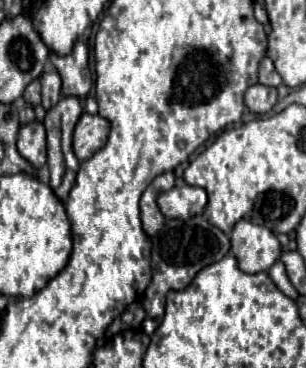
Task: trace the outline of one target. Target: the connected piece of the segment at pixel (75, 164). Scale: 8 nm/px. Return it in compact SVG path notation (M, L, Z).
M63 96L51 110L47 110L47 116L45 116L45 130L47 130L47 152L49 152L49 170L51 170L51 188L53 192L65 202L67 196L69 196L69 190L75 182L75 174L79 170L79 160L77 156L73 154L73 146L71 146L71 140L73 140L73 130L75 130L75 124L79 120L79 116L83 114L83 104L77 96Z

